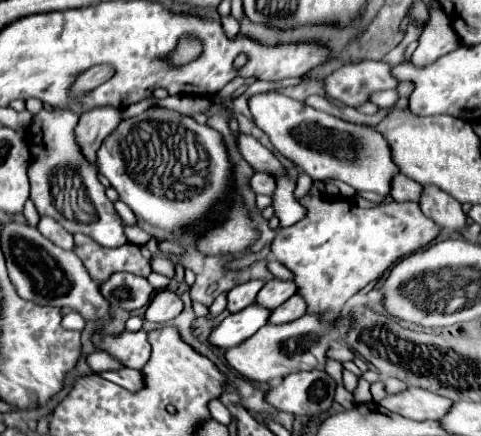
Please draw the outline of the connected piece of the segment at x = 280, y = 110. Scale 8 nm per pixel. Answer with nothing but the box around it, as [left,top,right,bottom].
[249,92,401,198]

